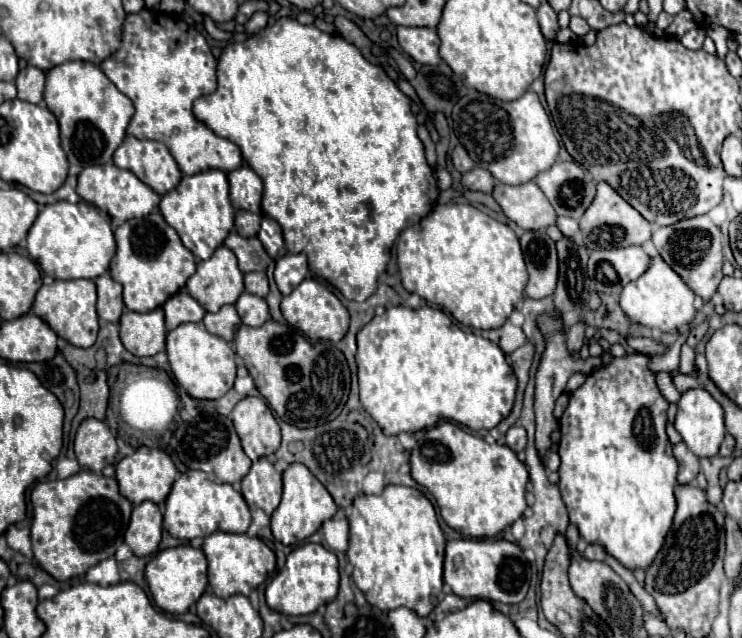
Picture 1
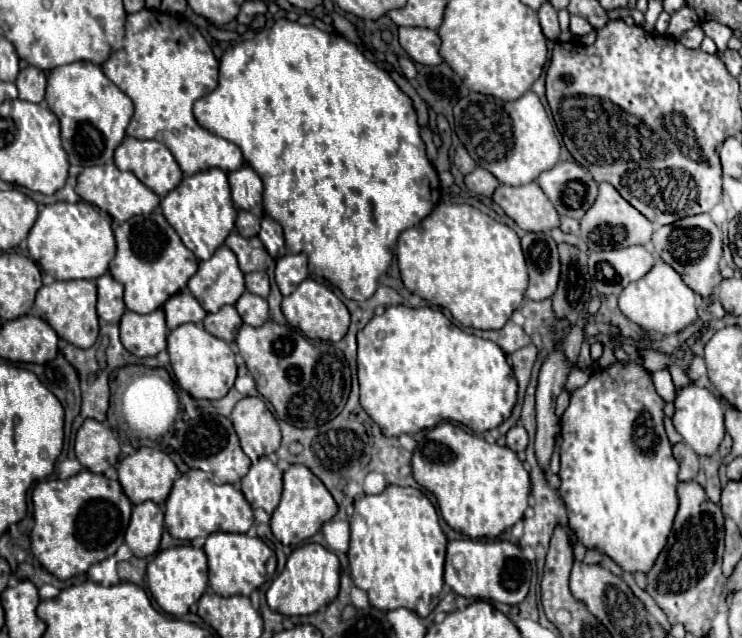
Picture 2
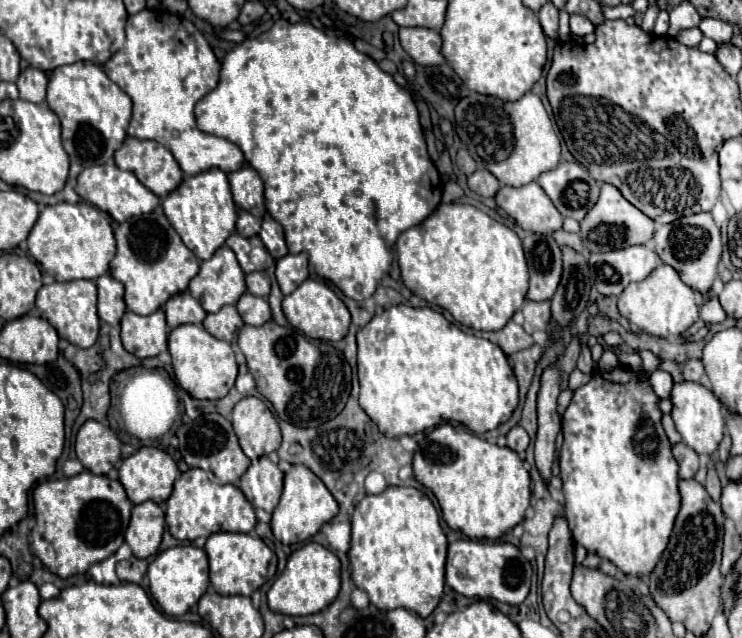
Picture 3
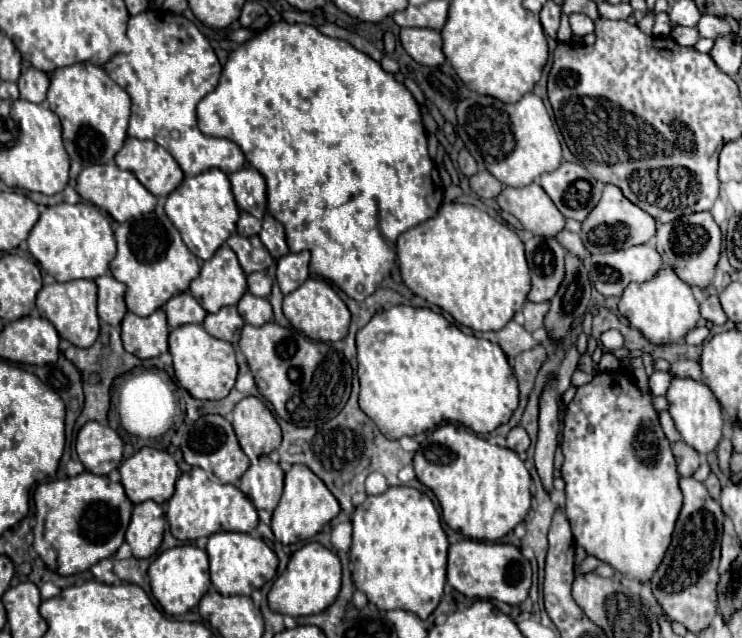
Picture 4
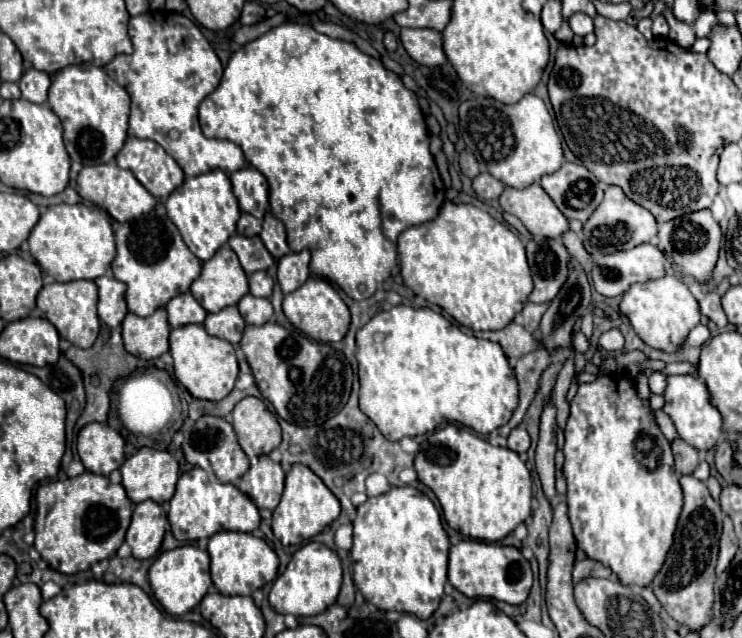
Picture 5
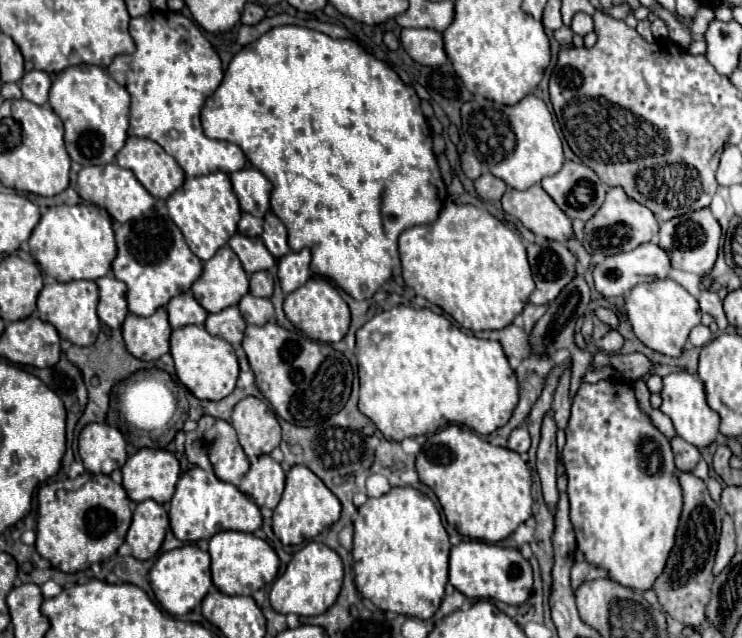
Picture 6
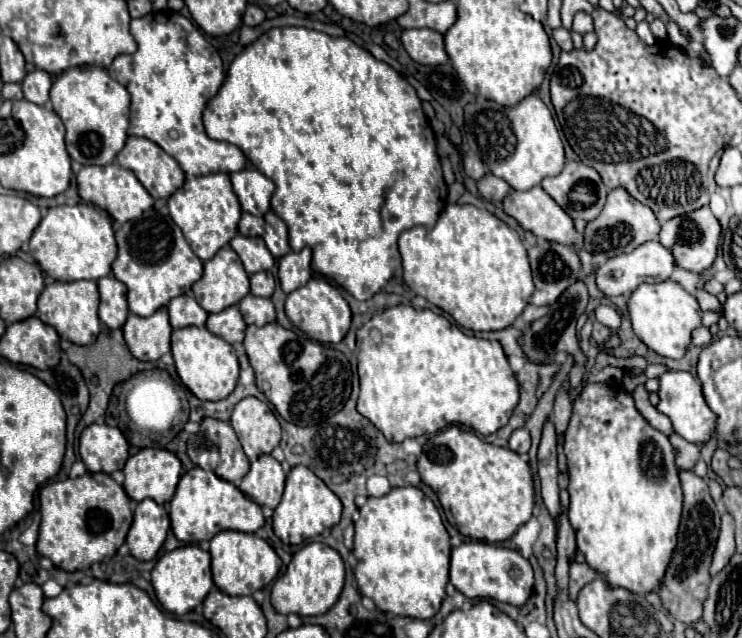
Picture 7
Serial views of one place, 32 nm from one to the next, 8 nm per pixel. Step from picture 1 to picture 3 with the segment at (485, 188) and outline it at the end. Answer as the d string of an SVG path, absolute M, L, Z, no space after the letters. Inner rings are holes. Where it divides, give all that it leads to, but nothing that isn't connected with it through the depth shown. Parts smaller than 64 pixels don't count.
M476 170L472 176L468 176L468 186L472 192L484 198L494 198L500 190L500 182L488 170Z

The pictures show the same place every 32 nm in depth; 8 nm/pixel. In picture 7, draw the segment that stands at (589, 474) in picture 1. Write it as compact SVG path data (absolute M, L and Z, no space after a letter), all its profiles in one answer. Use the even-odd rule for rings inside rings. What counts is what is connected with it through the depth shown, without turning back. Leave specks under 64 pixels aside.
M586 384L580 398L574 402L574 416L570 420L570 426L564 436L564 454L568 458L568 476L570 476L570 508L568 508L568 520L572 528L576 530L576 542L578 550L586 556L586 564L590 568L596 568L600 572L602 580L608 580L612 588L628 588L628 592L636 594L650 594L660 590L660 580L664 580L664 572L668 570L668 564L672 562L672 552L676 548L676 534L680 526L680 512L682 512L682 488L678 480L678 468L674 464L674 448L668 442L668 436L652 428L640 412L634 408L632 394L626 390L620 390L620 386L608 386L608 384Z

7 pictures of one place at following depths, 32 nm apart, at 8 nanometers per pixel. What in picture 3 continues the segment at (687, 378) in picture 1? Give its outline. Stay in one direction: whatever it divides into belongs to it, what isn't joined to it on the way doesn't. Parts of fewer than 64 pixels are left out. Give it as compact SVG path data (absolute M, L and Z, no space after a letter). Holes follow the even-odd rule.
M662 360L659 365L659 369L669 372L674 379L674 382L684 381L680 366L676 362Z

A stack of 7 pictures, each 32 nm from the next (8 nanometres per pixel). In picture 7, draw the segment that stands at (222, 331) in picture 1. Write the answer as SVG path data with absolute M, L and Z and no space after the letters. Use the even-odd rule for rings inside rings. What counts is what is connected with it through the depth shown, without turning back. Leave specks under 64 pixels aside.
M230 306L218 314L210 314L206 328L224 338L226 342L234 344L234 342L242 342L244 340L244 332L246 332L246 324L242 320L242 314L238 310L238 306Z

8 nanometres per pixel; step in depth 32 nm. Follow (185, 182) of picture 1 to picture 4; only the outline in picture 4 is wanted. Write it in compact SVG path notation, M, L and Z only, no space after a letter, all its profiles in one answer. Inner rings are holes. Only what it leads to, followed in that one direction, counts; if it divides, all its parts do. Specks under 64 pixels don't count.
M218 168L192 178L184 178L184 182L166 198L164 210L182 234L188 250L200 260L212 258L214 252L228 240L228 236L236 232L236 222L240 216L240 210L236 208L236 200L232 196L232 188L228 184L228 176Z

